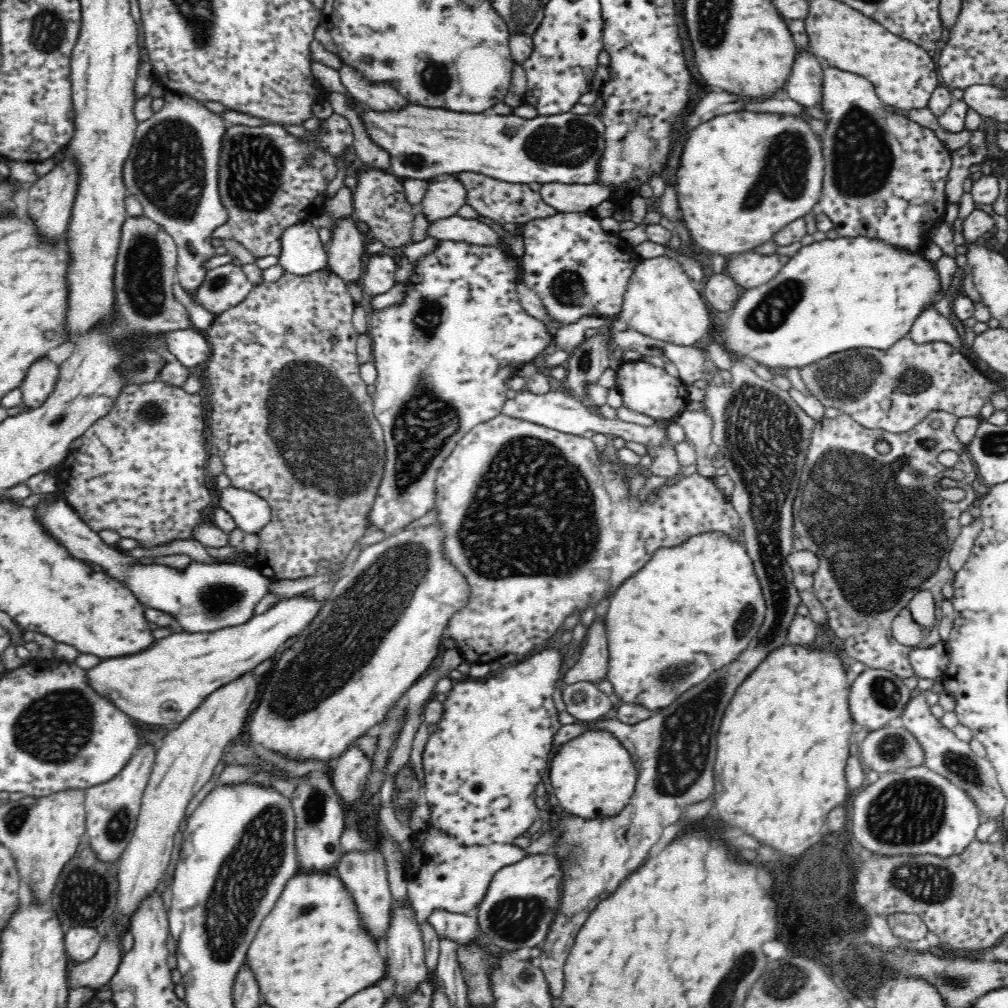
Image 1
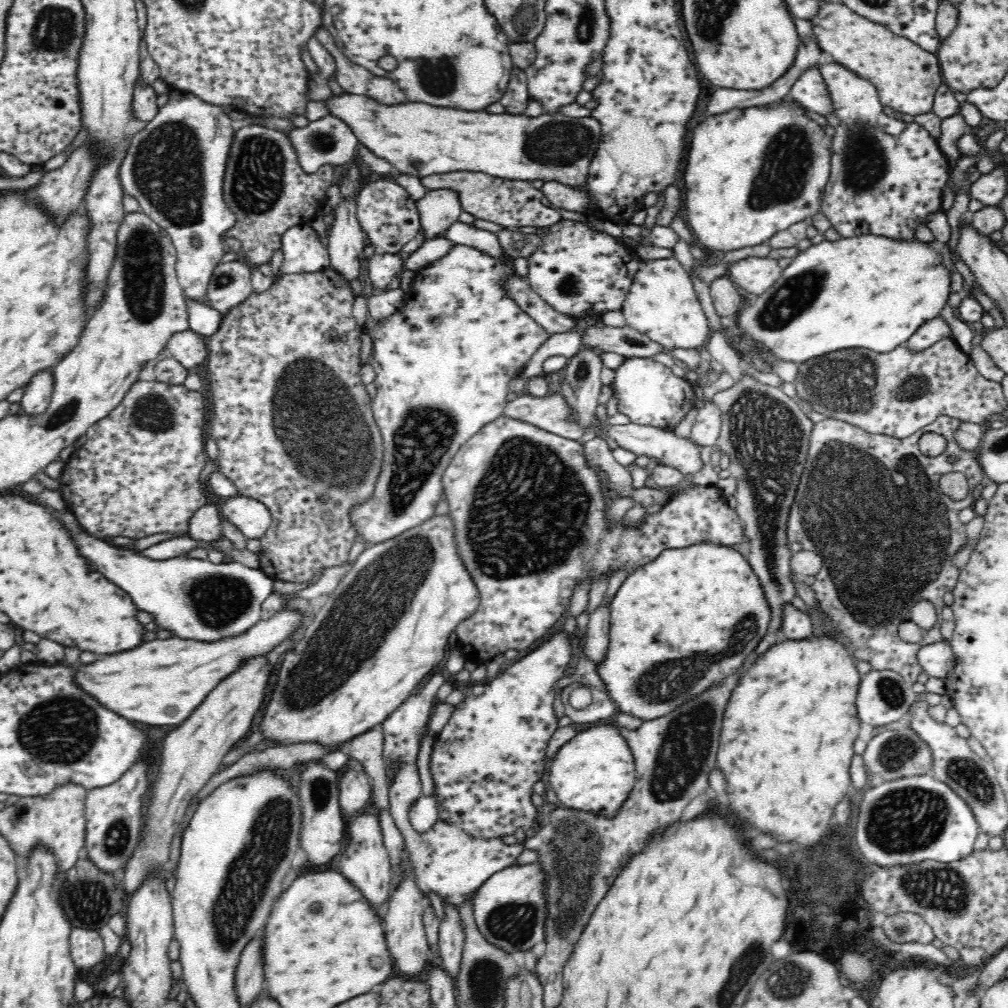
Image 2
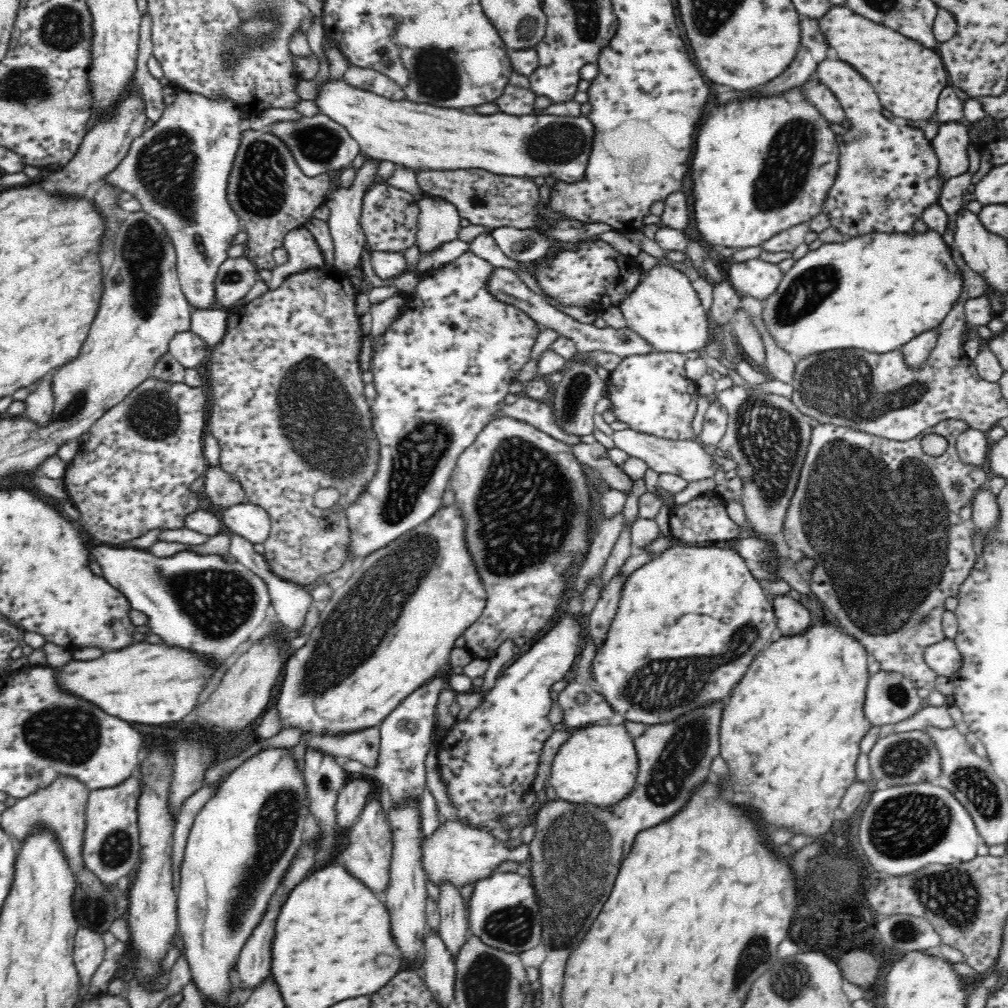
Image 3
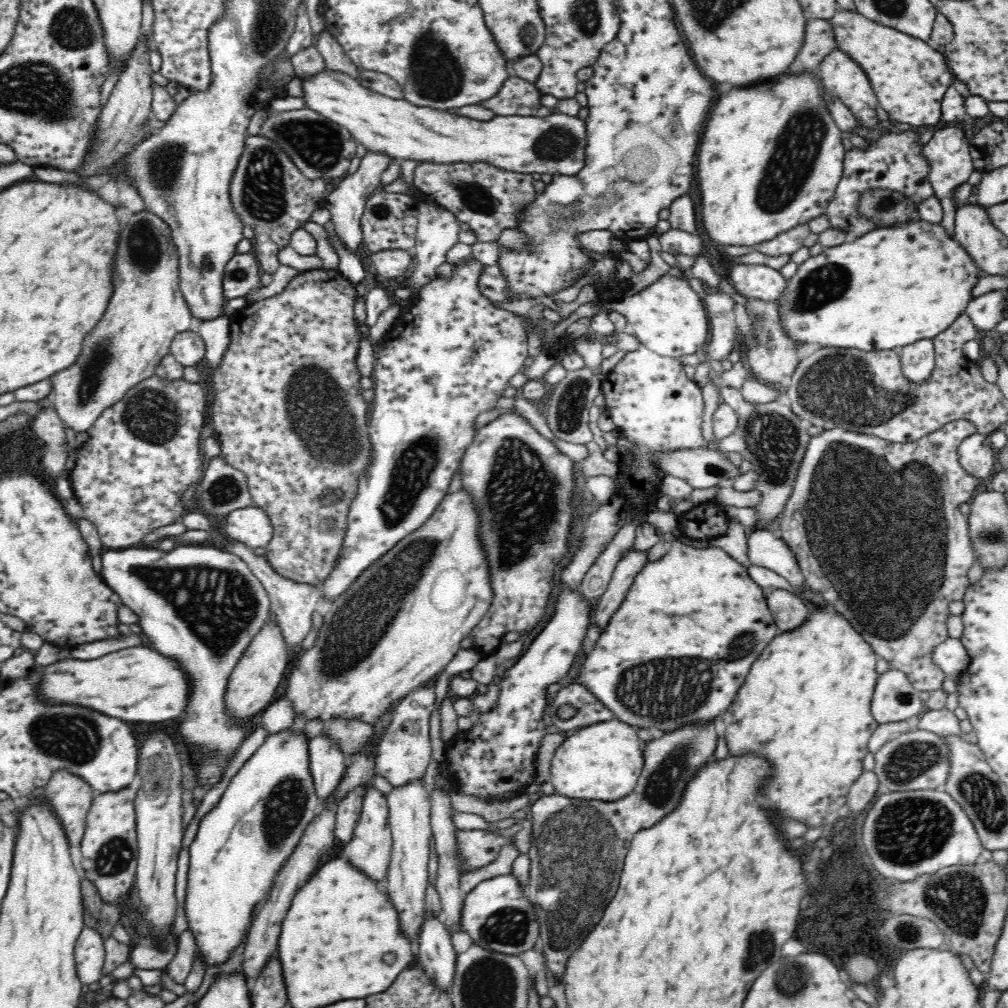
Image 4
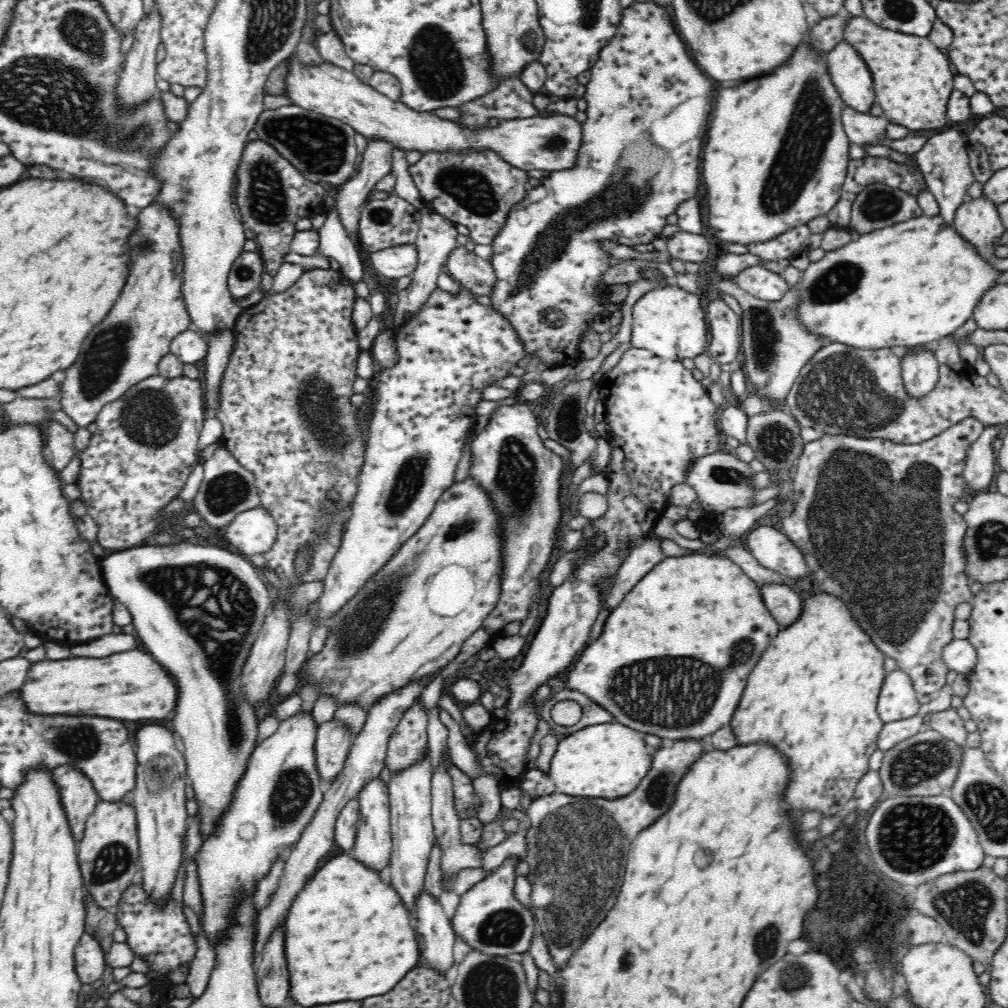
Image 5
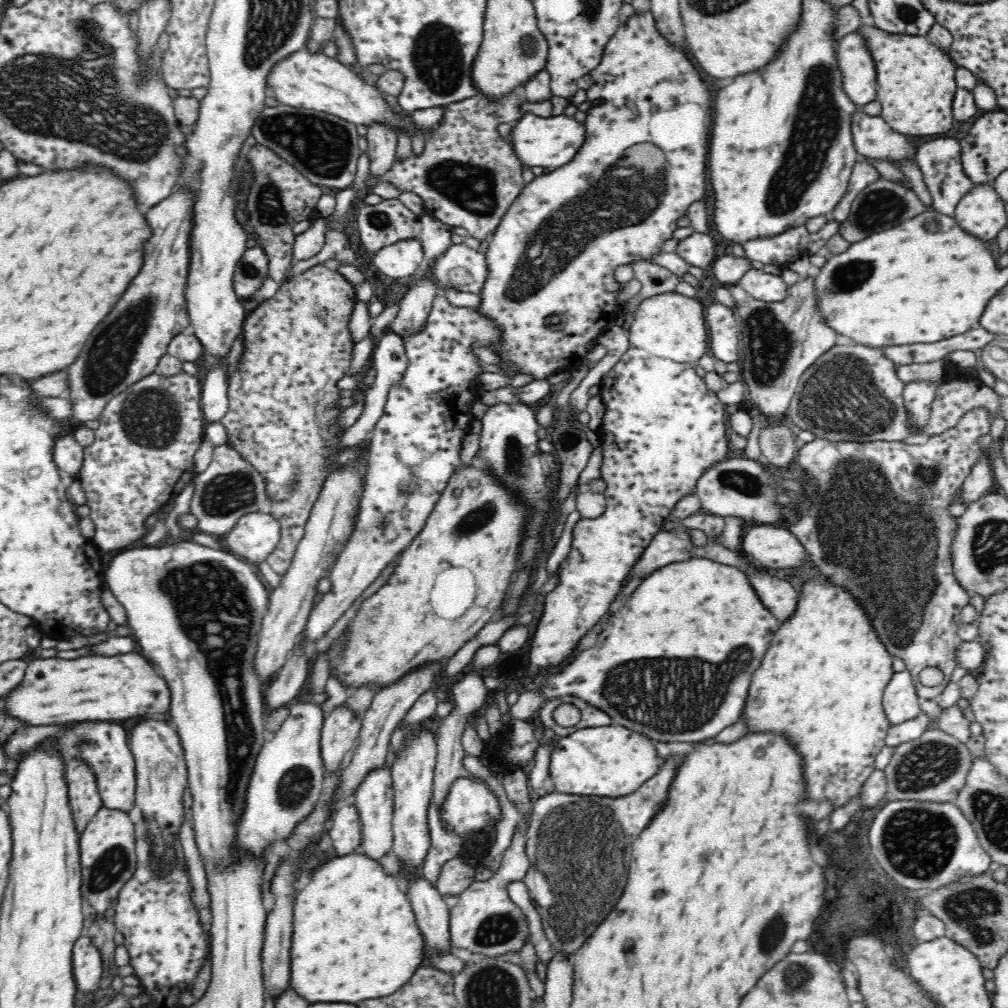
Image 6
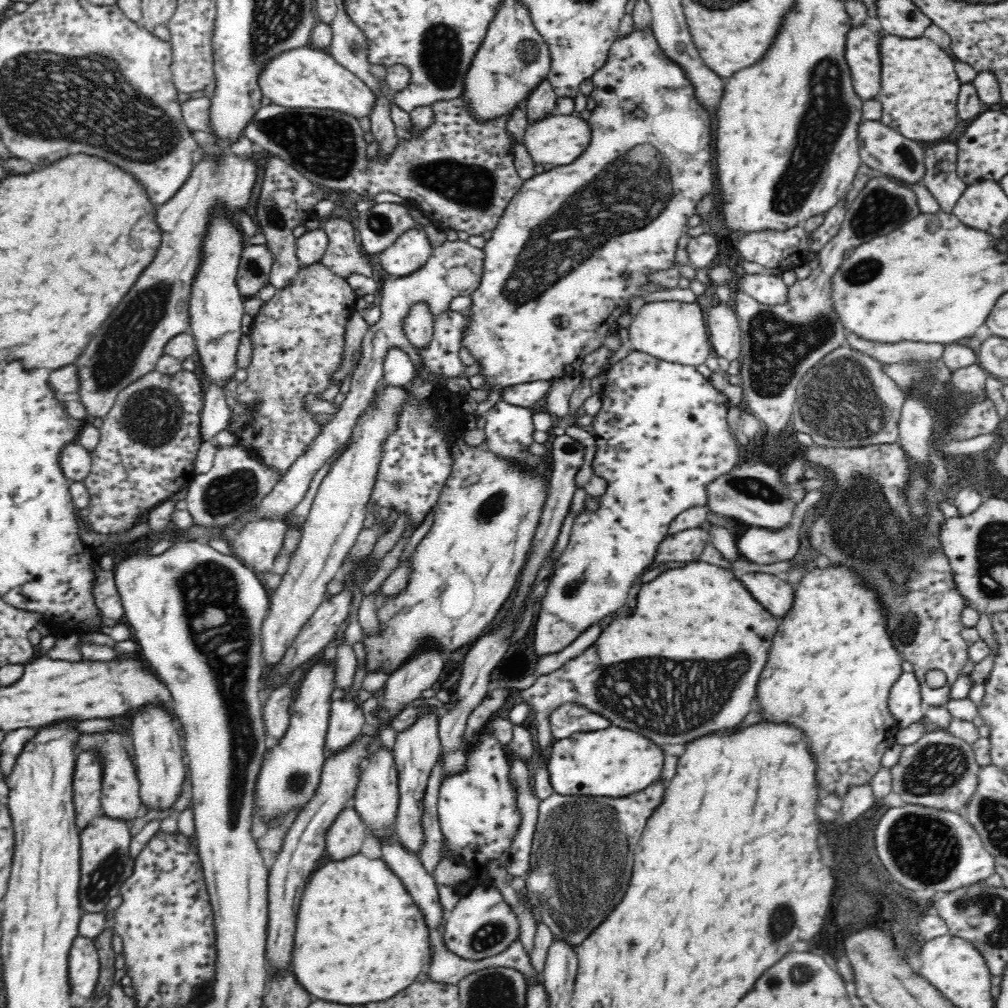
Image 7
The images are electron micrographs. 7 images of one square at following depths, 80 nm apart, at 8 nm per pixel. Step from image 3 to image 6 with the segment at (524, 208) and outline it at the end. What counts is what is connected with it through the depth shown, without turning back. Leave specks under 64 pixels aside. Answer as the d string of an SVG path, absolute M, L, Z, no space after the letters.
M512 91L499 103L490 103L484 95L476 94L458 102L446 104L444 118L430 130L423 151L420 154L411 152L406 158L396 158L388 172L369 174L364 181L364 190L372 190L378 183L392 183L400 194L412 192L423 200L423 208L428 215L450 225L453 228L466 228L468 235L482 242L492 236L502 216L506 214L510 204L524 188L522 165L513 151L511 143L498 132L498 126L504 123L515 123L525 114L520 105L526 101L522 91Z

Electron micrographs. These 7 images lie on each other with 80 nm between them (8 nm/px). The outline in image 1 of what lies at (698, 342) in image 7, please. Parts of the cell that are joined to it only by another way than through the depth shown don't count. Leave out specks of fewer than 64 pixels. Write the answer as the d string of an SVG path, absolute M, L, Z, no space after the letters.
M666 255L650 260L640 259L628 284L622 312L616 318L620 326L685 347L693 347L704 334L710 334L714 329L711 314L700 296L699 284L684 272L680 261Z

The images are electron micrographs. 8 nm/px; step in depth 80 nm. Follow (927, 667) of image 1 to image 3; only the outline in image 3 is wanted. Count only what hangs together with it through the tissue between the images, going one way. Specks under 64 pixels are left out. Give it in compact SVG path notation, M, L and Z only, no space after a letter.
M945 638L936 644L931 644L924 649L926 664L939 676L954 677L962 666L962 653L956 646L955 639Z

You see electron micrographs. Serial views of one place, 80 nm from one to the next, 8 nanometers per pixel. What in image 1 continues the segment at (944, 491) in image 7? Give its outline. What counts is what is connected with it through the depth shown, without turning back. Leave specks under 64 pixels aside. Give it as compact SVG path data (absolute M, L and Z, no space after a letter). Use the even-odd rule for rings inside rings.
M934 411L930 414L930 418L924 419L912 430L900 434L862 427L862 425L858 424L854 419L852 419L852 417L850 417L850 415L838 414L836 418L820 418L819 420L816 420L815 427L813 428L811 434L804 468L801 472L799 487L793 502L793 551L811 550L819 558L818 571L814 572L812 575L812 591L814 592L815 597L819 600L820 606L826 609L826 614L828 614L827 621L830 628L832 628L832 630L836 633L836 636L844 642L843 648L846 649L849 656L856 658L857 661L864 662L867 668L890 671L906 680L916 676L909 661L909 654L912 652L912 649L928 648L928 646L934 645L941 640L938 622L940 622L940 618L942 618L941 607L942 601L945 599L942 594L942 589L948 583L954 582L955 574L957 573L956 571L950 569L950 566L948 565L948 555L950 554L954 540L961 534L963 526L960 524L960 521L958 521L958 518L960 518L960 514L962 514L962 512L967 510L970 506L970 502L968 502L970 498L966 497L964 502L952 502L944 499L936 493L937 487L939 487L940 484L937 482L935 476L939 472L946 469L946 467L938 461L938 454L944 450L954 450L959 454L960 461L955 464L954 468L964 472L976 470L977 465L972 460L969 452L966 451L966 446L964 446L956 438L954 427L956 426L958 419L958 417L948 412ZM935 420L940 421L938 428L932 427L932 423ZM924 438L935 438L938 441L938 446L931 451L922 448L922 446L920 446L920 441L924 440ZM879 440L884 440L890 444L890 452L888 452L888 454L878 454L878 452L876 452L876 442ZM870 530L872 530L872 534L870 534ZM921 590L928 590L928 592L932 593L932 596L934 597L936 622L934 622L934 626L930 630L926 631L925 637L922 639L920 644L917 644L916 646L906 646L905 644L900 644L894 638L892 632L892 621L902 609L907 608L908 604L910 604L910 600L912 600L912 597Z

